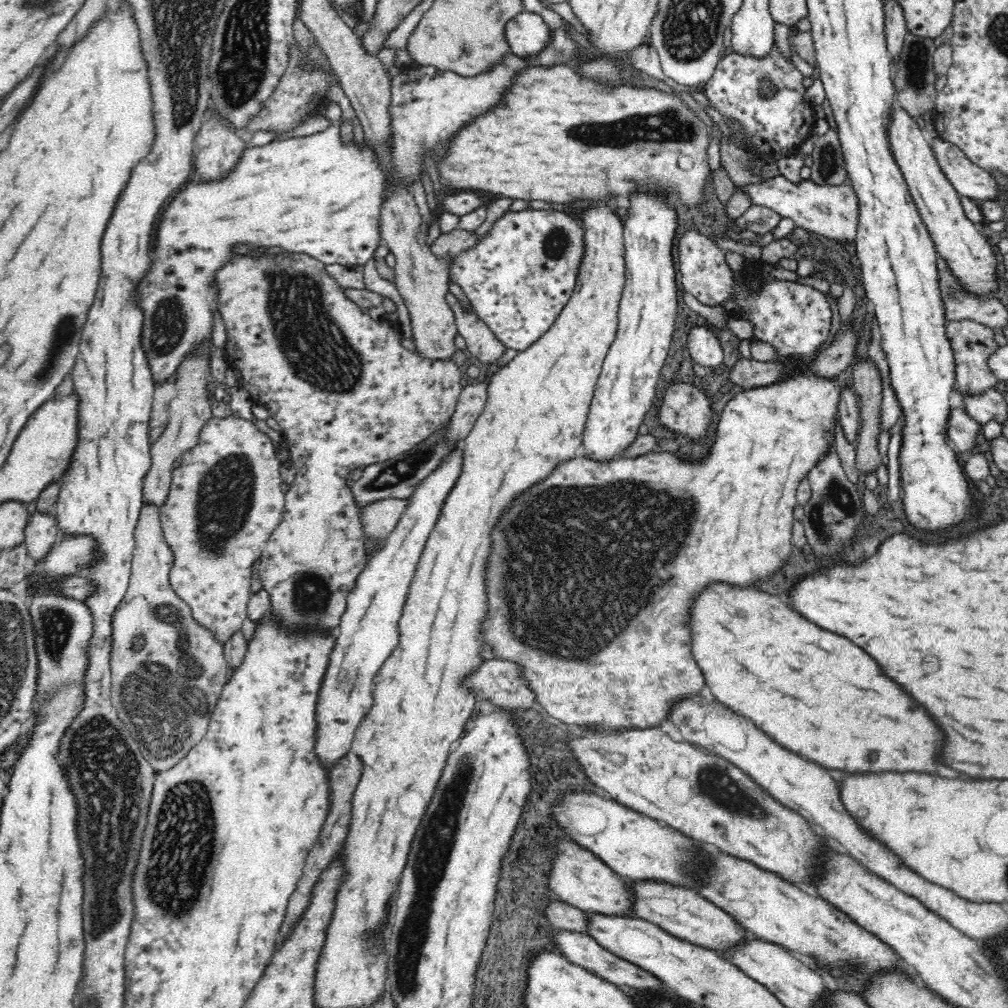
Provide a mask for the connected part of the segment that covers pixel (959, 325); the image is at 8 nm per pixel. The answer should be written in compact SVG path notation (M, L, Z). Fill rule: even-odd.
M970 319L947 322L945 328L946 337L948 337L948 341L950 341L955 359L955 386L959 388L961 392L971 392L971 394L984 392L984 390L988 390L988 388L1000 388L1001 382L999 378L988 369L988 358L999 346L994 341L995 330Z

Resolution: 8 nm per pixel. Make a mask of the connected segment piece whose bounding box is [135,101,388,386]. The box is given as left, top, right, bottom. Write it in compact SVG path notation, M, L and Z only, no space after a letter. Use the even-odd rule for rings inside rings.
M328 101L322 110L322 113L328 120L330 125L324 131L315 134L291 137L285 140L274 140L262 146L246 146L238 158L238 162L232 166L232 170L226 172L224 178L218 180L210 180L204 182L203 178L198 181L190 180L184 184L179 192L170 200L168 207L164 210L164 214L160 223L156 226L156 234L154 234L154 242L152 254L150 255L150 268L148 272L142 276L142 280L138 282L135 289L135 304L143 313L143 328L140 334L140 345L143 347L150 373L152 373L152 381L154 386L161 385L171 376L175 376L178 367L188 360L188 358L204 358L209 356L213 350L211 342L211 334L213 330L213 317L216 312L220 312L218 304L220 304L220 289L216 287L216 273L227 265L236 255L233 248L238 244L246 244L254 248L270 248L270 246L278 246L286 253L302 253L319 260L326 264L342 264L342 266L358 267L361 269L370 259L374 250L378 248L378 243L382 242L381 229L379 229L380 204L388 186L386 174L380 169L380 164L376 162L376 156L372 154L372 149L366 146L362 149L355 146L354 143L342 144L340 142L338 120L340 116L339 105L334 101Z

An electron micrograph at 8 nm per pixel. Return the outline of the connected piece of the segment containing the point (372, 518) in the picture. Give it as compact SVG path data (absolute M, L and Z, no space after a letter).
M384 499L373 502L361 510L361 522L367 536L377 538L378 547L394 530L396 522L404 514L406 499Z

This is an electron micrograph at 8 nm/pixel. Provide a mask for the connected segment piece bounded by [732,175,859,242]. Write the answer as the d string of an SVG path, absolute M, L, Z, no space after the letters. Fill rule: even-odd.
M784 175L762 180L762 182L734 185L733 192L742 191L748 195L750 204L768 207L778 213L781 218L791 218L795 226L816 232L817 237L851 242L857 235L859 223L859 200L852 185L844 183L838 186L818 186L810 179L802 179L800 184L793 184Z

